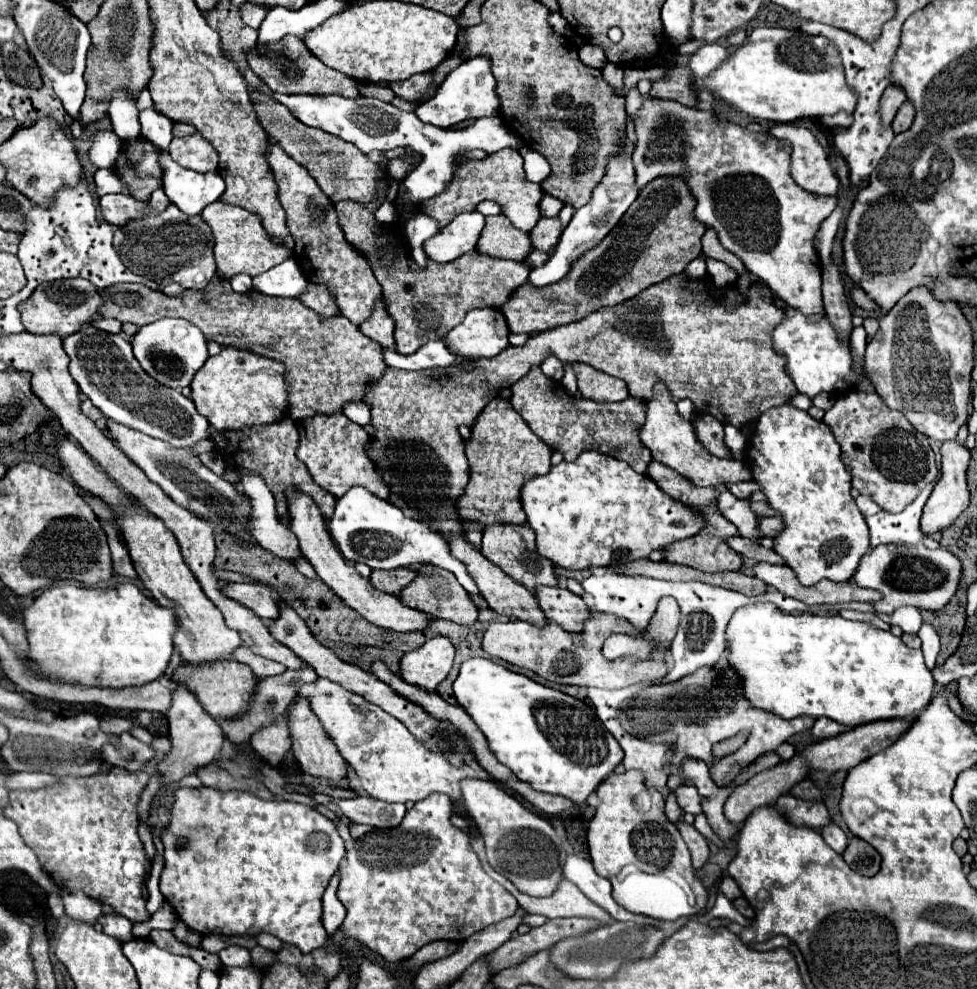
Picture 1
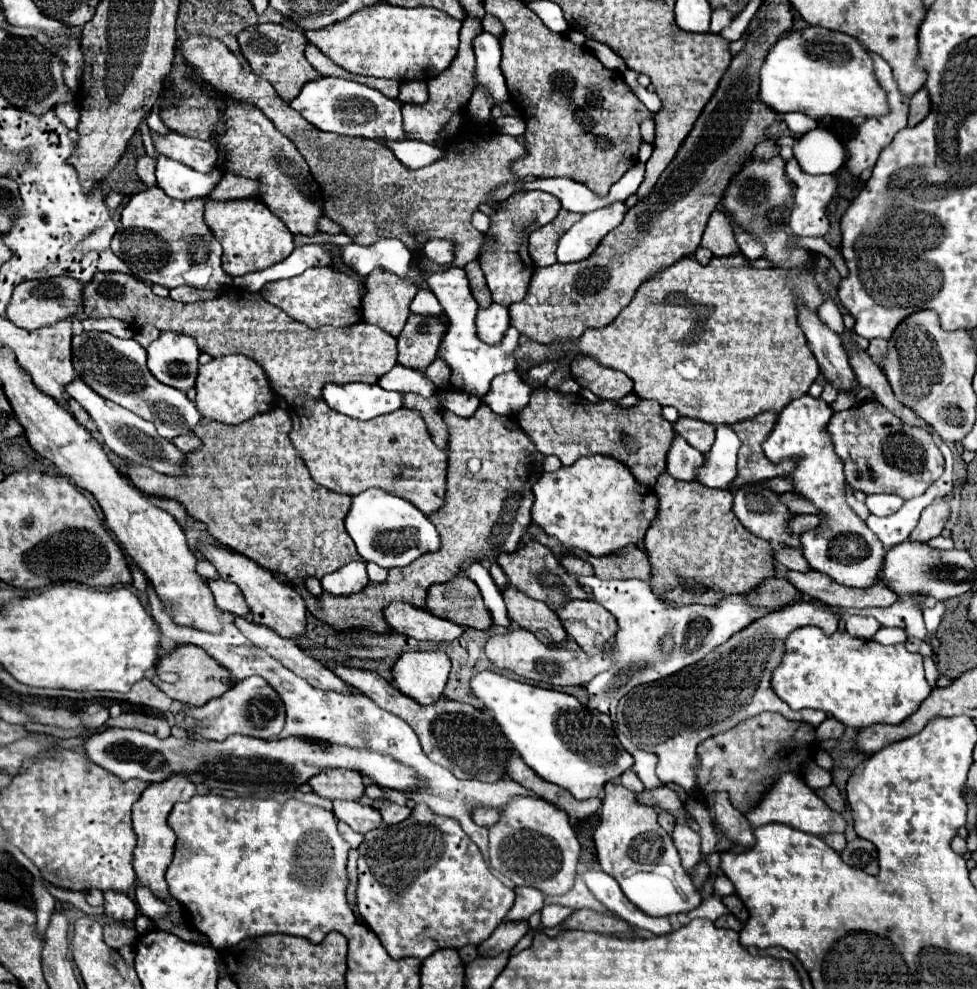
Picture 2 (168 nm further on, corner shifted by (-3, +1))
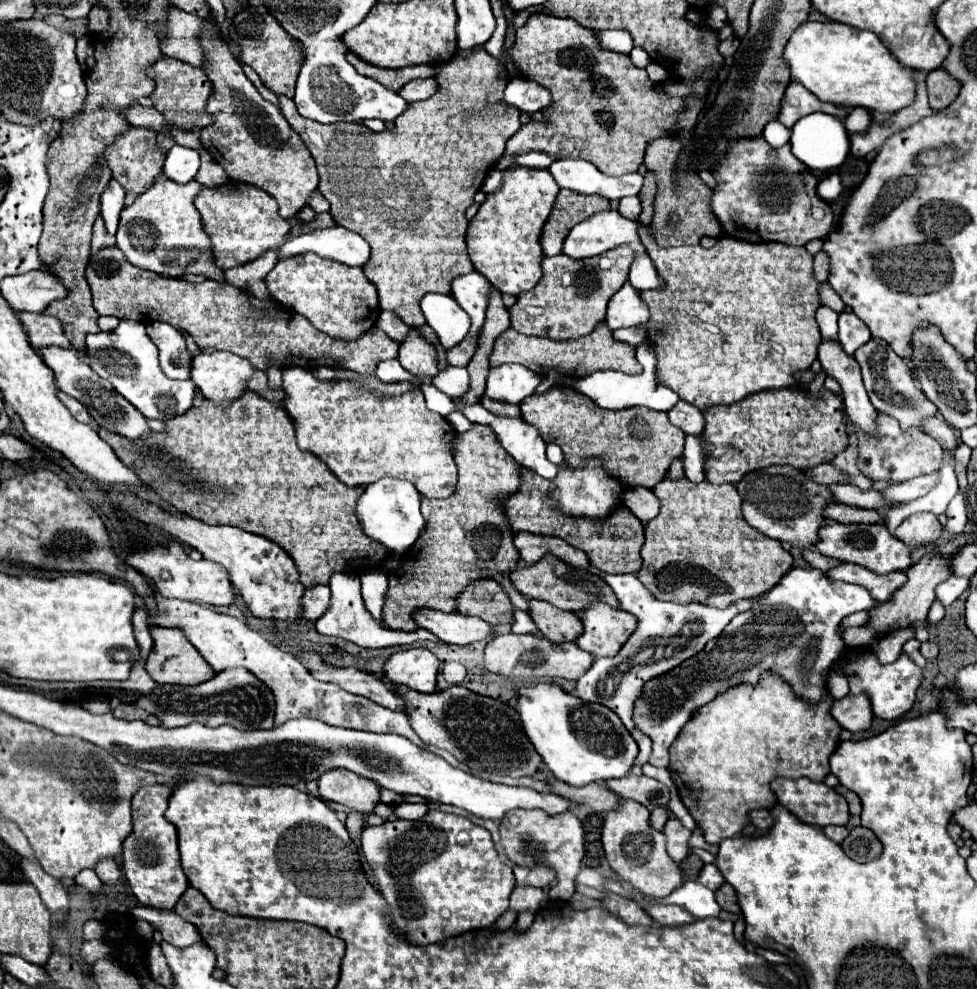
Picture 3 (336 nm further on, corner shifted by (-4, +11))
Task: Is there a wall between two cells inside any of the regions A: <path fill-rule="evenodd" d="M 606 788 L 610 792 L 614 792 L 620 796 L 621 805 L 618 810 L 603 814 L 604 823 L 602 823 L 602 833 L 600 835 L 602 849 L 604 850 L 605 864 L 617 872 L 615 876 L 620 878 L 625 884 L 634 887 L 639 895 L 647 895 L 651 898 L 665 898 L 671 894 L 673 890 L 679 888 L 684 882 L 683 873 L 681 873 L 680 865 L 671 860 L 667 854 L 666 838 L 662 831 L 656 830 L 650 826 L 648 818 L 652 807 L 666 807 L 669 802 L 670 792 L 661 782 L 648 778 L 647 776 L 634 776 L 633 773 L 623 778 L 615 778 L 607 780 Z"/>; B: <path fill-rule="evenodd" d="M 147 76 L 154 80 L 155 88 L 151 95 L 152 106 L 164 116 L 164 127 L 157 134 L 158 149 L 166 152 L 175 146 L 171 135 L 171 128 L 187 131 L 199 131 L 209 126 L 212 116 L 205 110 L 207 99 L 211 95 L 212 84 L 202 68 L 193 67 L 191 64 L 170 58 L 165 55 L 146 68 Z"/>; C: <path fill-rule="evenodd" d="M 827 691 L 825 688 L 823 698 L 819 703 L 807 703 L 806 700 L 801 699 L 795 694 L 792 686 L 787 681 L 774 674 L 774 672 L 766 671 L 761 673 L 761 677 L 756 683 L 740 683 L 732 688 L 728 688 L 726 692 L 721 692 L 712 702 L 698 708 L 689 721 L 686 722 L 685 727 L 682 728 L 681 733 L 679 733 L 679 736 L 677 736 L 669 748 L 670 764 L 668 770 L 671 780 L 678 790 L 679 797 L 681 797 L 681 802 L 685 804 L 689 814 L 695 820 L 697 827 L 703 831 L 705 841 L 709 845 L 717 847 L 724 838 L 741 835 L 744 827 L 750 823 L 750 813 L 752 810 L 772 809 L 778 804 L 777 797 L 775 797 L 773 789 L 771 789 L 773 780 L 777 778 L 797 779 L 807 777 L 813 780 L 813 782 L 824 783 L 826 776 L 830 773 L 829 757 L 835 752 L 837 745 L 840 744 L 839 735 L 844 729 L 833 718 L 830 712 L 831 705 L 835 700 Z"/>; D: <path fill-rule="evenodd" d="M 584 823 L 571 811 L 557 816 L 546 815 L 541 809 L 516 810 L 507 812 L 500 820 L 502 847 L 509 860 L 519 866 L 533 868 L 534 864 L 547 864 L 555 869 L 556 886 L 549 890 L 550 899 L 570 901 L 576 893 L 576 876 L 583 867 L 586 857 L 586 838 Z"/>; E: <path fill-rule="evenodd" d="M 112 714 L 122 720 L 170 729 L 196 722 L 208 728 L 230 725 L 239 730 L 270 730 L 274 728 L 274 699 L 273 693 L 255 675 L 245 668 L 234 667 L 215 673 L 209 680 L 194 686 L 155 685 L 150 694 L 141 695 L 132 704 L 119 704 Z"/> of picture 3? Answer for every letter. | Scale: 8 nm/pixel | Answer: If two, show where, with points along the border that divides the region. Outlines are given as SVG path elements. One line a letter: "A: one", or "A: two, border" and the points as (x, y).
A: two, border (621, 799), (633, 799), (649, 809)
B: one
C: one
D: one
E: two, border (133, 704), (154, 715), (160, 724)

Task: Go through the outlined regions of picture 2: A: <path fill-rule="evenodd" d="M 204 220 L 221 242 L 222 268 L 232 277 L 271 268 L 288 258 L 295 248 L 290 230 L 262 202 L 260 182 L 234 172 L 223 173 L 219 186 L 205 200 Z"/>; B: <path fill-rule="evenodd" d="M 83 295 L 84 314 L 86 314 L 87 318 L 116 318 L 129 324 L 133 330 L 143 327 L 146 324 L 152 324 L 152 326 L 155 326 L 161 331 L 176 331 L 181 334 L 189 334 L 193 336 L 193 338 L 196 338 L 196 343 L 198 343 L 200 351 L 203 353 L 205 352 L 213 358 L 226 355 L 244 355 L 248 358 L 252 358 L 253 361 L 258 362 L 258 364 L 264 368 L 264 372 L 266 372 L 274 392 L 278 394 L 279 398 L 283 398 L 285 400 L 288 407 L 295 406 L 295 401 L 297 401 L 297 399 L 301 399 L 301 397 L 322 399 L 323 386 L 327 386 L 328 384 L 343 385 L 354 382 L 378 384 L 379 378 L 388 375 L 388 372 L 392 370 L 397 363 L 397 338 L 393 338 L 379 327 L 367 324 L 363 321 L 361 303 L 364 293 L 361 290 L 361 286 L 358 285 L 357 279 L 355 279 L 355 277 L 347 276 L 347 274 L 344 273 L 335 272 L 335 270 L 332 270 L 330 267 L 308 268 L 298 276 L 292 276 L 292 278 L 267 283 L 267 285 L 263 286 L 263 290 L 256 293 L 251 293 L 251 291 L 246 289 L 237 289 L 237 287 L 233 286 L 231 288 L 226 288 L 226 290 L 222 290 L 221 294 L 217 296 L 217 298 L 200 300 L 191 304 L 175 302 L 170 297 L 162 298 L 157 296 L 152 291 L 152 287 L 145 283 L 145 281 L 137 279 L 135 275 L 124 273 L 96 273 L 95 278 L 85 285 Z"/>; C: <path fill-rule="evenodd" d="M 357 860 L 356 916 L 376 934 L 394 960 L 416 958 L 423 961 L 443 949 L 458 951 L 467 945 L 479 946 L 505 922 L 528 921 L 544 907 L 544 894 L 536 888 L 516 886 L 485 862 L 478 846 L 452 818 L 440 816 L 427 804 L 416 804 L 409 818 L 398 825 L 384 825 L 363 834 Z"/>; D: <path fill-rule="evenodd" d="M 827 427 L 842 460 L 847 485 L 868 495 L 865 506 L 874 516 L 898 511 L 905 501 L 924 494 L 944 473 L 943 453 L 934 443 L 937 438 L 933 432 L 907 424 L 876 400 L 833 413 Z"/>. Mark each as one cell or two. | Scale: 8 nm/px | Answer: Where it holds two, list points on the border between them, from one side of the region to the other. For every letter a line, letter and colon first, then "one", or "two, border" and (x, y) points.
A: two, border (209, 198), (229, 200), (255, 197), (260, 199)
B: two, border (261, 291), (268, 301), (312, 328), (325, 324), (342, 326), (362, 321)
C: two, border (518, 886), (513, 891), (515, 895), (514, 901), (511, 908), (504, 915), (504, 920)
D: two, border (868, 495), (873, 493), (893, 493), (904, 501)

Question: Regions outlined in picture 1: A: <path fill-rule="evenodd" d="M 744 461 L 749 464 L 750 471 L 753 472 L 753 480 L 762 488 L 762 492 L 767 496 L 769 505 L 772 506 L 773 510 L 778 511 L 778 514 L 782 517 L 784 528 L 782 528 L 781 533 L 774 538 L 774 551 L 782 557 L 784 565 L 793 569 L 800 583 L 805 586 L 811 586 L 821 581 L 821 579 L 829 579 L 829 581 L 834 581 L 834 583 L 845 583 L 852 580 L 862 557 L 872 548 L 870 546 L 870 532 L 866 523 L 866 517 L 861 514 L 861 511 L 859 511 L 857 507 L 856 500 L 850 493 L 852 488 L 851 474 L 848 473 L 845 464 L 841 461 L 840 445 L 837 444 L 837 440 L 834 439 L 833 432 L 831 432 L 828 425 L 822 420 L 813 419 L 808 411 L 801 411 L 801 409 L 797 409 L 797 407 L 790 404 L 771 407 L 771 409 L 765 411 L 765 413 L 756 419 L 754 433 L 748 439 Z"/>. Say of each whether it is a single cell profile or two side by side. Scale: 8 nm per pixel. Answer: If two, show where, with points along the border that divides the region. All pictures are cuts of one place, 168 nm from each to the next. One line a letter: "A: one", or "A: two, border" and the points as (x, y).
A: one

